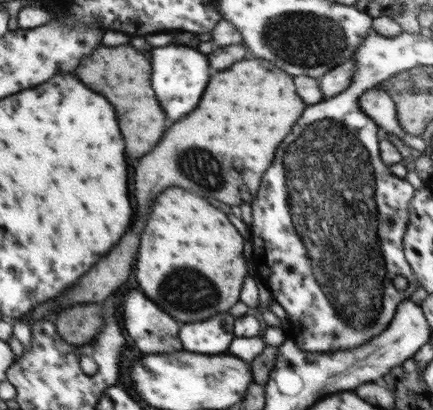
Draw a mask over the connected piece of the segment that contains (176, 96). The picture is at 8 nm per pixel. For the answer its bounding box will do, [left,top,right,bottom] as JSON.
[151,46,211,128]

